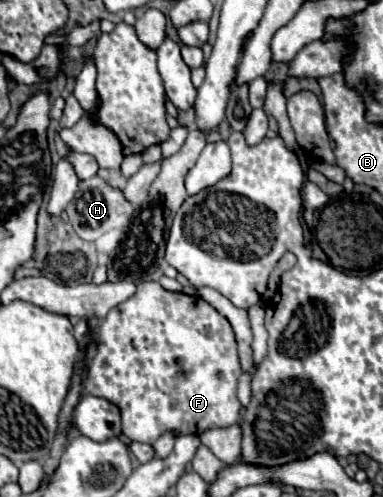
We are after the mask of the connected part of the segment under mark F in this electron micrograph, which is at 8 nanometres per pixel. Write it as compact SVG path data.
M156 281L138 283L136 295L114 307L102 319L96 337L96 353L88 363L84 389L90 395L108 399L120 409L122 433L128 439L152 445L166 431L174 435L200 435L212 427L238 423L242 405L236 397L236 383L242 367L234 331L228 319L200 297L166 291Z

